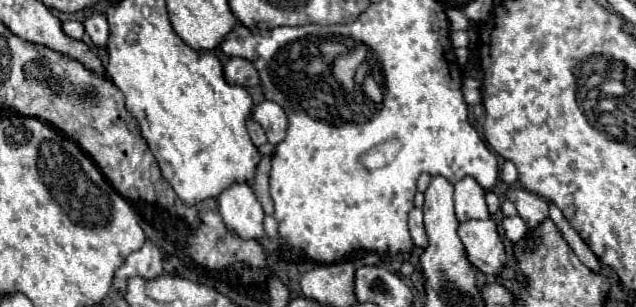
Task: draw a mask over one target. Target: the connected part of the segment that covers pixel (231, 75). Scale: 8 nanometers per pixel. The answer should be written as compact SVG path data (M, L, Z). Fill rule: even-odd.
M229 58L223 64L223 76L229 84L237 84L243 88L259 86L259 72L253 68L251 62L243 58Z

